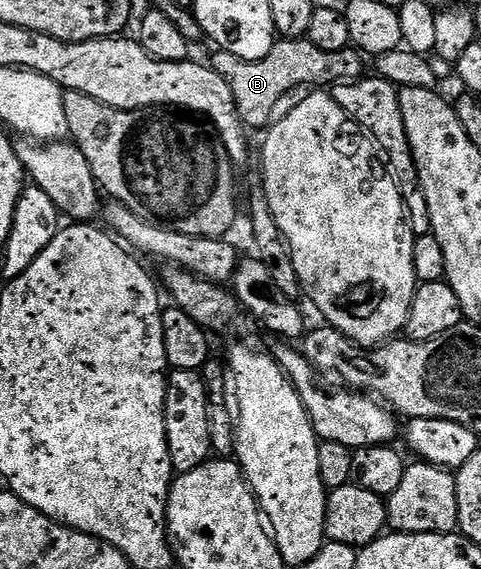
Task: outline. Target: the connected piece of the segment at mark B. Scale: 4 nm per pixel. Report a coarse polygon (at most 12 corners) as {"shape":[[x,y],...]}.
{"shape":[[275,39],[259,60],[208,60],[247,129],[269,129],[289,92],[360,80],[363,53]]}

